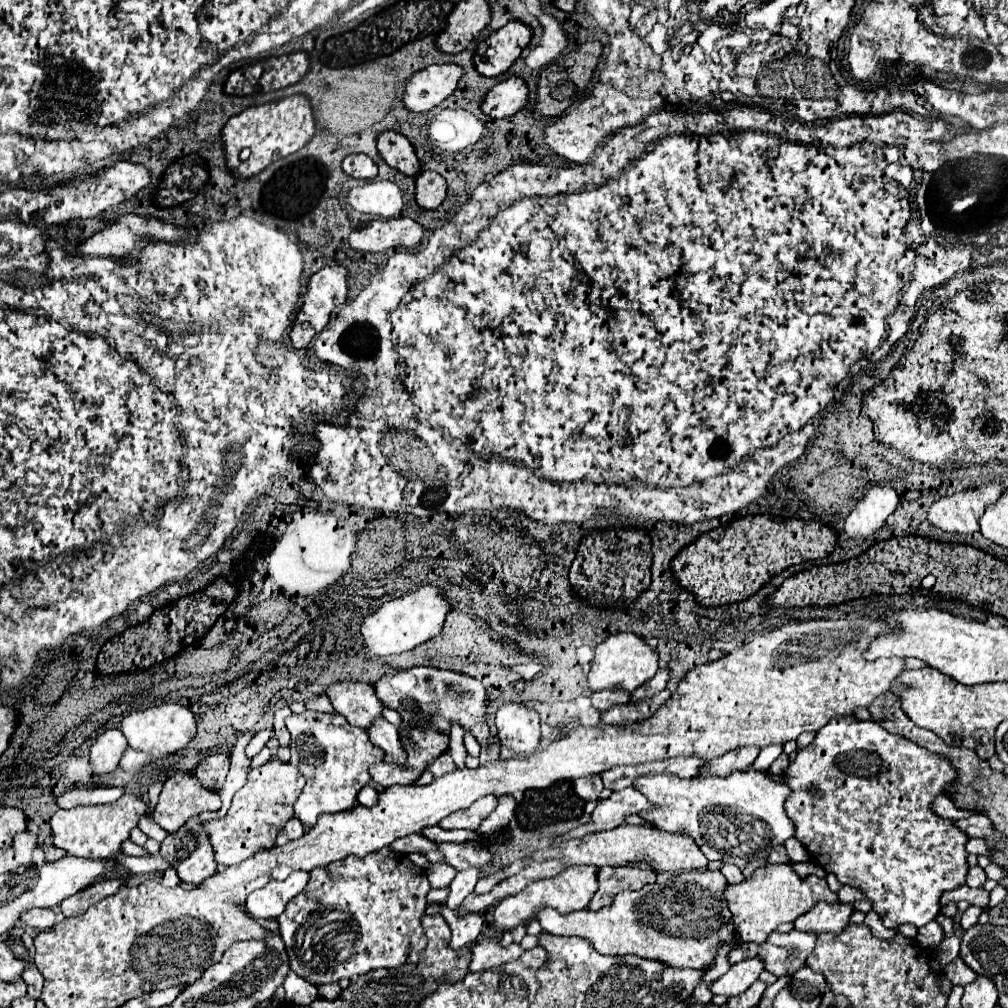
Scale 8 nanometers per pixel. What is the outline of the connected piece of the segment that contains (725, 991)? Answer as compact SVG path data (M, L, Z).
M757 958L741 960L741 962L737 962L737 964L733 964L727 974L723 974L721 978L717 978L717 980L711 984L711 992L713 992L715 996L717 996L717 994L723 994L723 996L727 996L727 998L739 996L741 992L745 992L745 990L759 978L761 972L763 972L761 960L757 960Z

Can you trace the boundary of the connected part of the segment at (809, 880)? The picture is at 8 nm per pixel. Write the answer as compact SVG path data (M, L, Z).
M767 864L759 868L751 878L741 884L729 884L725 888L729 910L733 912L733 924L737 924L741 942L761 944L781 922L795 922L801 914L809 912L817 902L839 902L837 892L831 892L827 882L817 876L801 878L789 864Z

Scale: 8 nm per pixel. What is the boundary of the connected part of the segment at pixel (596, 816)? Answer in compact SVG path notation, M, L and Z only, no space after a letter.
M625 788L621 792L613 792L607 800L597 802L597 808L593 810L593 816L587 824L579 826L563 836L557 836L553 840L553 846L559 846L561 842L567 842L567 840L575 840L579 836L587 836L591 832L617 828L617 826L625 824L627 816L641 814L641 812L647 812L651 808L653 808L653 804L635 788Z

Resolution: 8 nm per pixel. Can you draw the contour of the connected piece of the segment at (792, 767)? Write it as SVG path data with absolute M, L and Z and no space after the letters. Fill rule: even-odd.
M839 716L829 720L807 748L797 752L783 774L783 782L793 790L785 810L797 822L795 838L803 842L813 860L827 872L833 872L843 884L859 888L887 928L905 922L921 928L937 916L941 894L965 884L969 868L965 850L969 836L953 820L937 816L931 808L939 794L947 794L953 788L955 780L957 768L953 768L947 756L893 736L875 720L865 722L855 716ZM809 784L817 784L819 796L807 792Z

